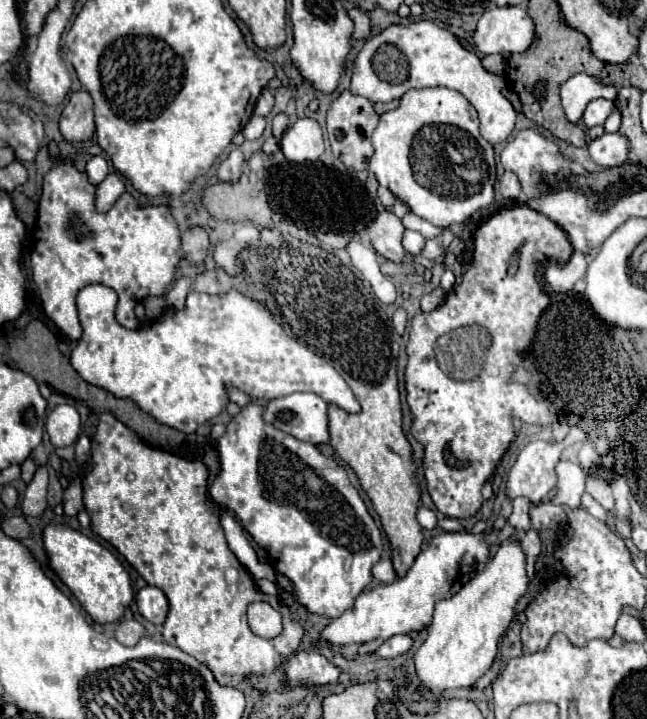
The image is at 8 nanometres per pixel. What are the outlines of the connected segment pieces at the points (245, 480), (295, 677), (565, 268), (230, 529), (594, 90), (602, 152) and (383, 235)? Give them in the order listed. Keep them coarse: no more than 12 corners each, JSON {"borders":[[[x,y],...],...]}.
{"borders":[[[260,417],[210,497],[310,613],[340,617],[382,537],[348,473]],[[320,651],[284,661],[290,685],[338,685],[342,669]],[[586,257],[544,263],[544,291],[568,293],[586,273]],[[220,511],[230,551],[250,575],[276,583],[276,573],[264,567],[232,513]],[[578,73],[562,85],[562,107],[578,123],[598,97],[616,99],[618,89]],[[618,133],[588,143],[600,167],[626,163],[628,141]],[[382,209],[366,227],[378,255],[404,263],[402,221]]]}

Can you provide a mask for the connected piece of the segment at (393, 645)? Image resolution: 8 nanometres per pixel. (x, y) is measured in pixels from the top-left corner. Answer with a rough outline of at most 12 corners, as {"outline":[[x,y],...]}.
{"outline":[[408,635],[392,637],[376,649],[376,657],[398,657],[412,647]]}

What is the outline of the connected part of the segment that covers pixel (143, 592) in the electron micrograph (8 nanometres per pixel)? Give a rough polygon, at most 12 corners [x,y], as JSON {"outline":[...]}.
{"outline":[[152,585],[136,593],[138,613],[162,625],[168,615],[166,595]]}

